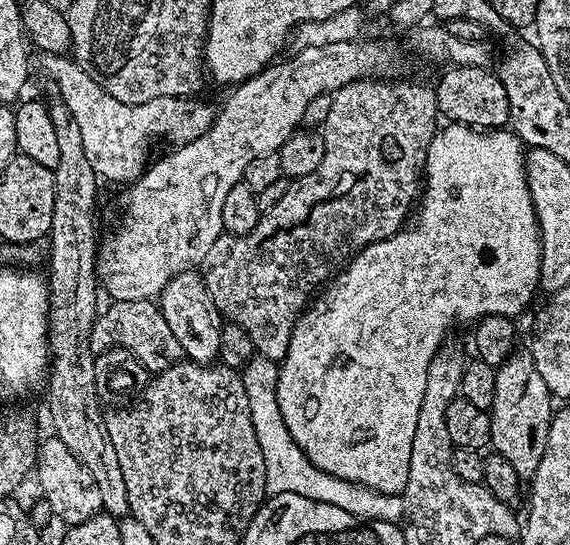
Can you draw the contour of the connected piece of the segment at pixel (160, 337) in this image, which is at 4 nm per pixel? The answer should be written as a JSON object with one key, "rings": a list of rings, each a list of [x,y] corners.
{"rings":[[[110,301],[94,319],[94,326],[90,331],[90,349],[96,355],[124,347],[140,359],[147,374],[162,372],[170,365],[175,365],[183,356],[180,343],[176,343],[176,335],[172,335],[161,308],[154,301]]]}

